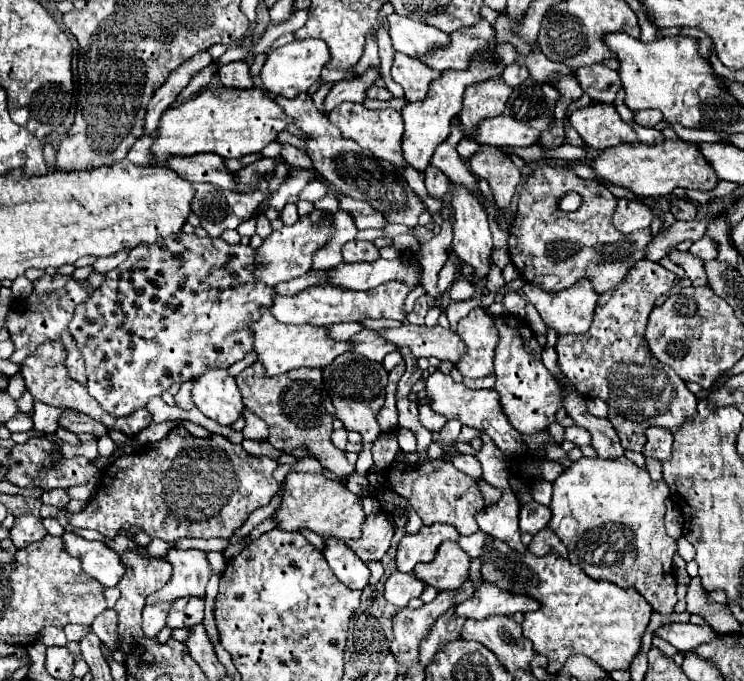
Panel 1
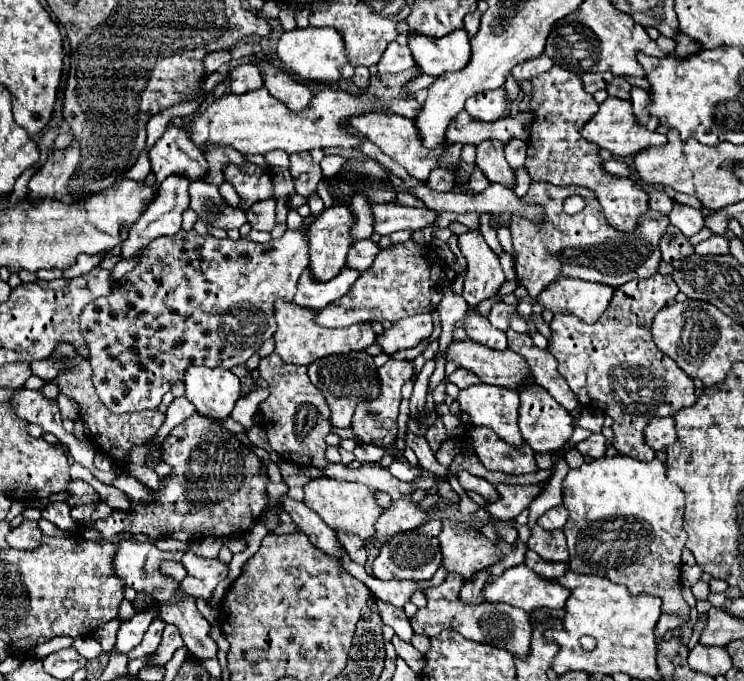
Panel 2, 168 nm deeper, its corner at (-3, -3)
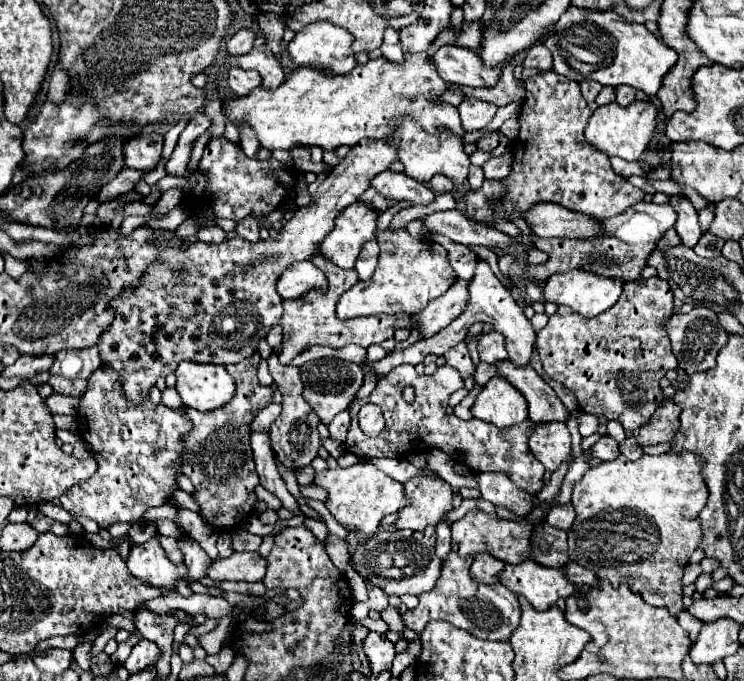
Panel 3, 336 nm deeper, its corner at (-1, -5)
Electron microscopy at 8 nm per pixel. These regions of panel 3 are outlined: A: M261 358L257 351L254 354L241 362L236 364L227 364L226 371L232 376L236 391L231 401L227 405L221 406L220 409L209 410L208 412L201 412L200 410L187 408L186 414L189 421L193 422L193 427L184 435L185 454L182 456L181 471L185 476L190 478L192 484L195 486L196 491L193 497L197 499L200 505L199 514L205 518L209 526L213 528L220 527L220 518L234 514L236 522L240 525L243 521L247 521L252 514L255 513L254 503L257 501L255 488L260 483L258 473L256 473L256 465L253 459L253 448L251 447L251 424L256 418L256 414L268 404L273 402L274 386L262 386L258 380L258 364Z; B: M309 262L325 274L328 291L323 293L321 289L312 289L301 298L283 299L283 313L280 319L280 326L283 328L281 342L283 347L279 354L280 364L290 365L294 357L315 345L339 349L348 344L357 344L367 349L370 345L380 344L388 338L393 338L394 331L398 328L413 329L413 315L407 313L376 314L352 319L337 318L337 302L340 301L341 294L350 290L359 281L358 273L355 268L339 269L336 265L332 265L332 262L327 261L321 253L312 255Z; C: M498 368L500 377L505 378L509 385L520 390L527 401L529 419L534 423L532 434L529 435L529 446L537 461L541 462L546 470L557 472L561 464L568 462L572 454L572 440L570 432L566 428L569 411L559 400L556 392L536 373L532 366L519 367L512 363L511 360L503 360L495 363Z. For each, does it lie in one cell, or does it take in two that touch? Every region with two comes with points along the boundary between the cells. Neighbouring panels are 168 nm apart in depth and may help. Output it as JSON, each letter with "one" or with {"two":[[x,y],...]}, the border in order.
{"A":"one","B":"one","C":{"two":[[564,423],[552,421],[535,425]]}}

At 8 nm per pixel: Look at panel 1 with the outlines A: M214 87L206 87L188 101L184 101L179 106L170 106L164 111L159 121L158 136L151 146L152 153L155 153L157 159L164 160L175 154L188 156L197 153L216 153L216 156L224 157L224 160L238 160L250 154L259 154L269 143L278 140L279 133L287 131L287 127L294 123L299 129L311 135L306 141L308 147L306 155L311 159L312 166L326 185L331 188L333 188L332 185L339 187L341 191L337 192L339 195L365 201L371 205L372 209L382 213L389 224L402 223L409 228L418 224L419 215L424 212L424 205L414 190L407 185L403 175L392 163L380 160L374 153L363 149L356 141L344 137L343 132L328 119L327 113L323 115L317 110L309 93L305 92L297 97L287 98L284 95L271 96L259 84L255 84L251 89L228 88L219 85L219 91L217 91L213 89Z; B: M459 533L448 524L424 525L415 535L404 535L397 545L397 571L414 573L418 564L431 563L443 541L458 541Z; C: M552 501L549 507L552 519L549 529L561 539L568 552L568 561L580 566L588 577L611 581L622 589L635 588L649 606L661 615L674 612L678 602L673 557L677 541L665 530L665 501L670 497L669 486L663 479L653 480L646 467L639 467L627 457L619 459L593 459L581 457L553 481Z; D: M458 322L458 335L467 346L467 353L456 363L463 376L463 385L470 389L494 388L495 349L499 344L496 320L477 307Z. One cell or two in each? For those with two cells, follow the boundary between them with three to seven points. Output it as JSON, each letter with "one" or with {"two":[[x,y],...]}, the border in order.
{"A":{"two":[[272,96],[283,109],[294,122]]},"B":"one","C":"one","D":{"two":[[493,374],[477,378],[463,377]]}}

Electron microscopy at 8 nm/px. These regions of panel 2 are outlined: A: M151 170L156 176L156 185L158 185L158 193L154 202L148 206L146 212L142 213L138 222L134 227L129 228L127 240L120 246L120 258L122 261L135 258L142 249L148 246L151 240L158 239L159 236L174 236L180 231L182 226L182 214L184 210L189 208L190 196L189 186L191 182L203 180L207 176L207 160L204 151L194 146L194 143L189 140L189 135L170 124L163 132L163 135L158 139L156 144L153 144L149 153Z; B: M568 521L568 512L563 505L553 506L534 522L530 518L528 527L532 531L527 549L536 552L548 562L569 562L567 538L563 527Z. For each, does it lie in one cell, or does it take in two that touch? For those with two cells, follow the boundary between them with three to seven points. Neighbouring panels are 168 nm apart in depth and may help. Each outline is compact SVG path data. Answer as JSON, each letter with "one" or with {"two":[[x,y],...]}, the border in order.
{"A":{"two":[[190,183],[182,175],[173,174],[158,185]]},"B":{"two":[[535,523],[544,529],[562,529]]}}

